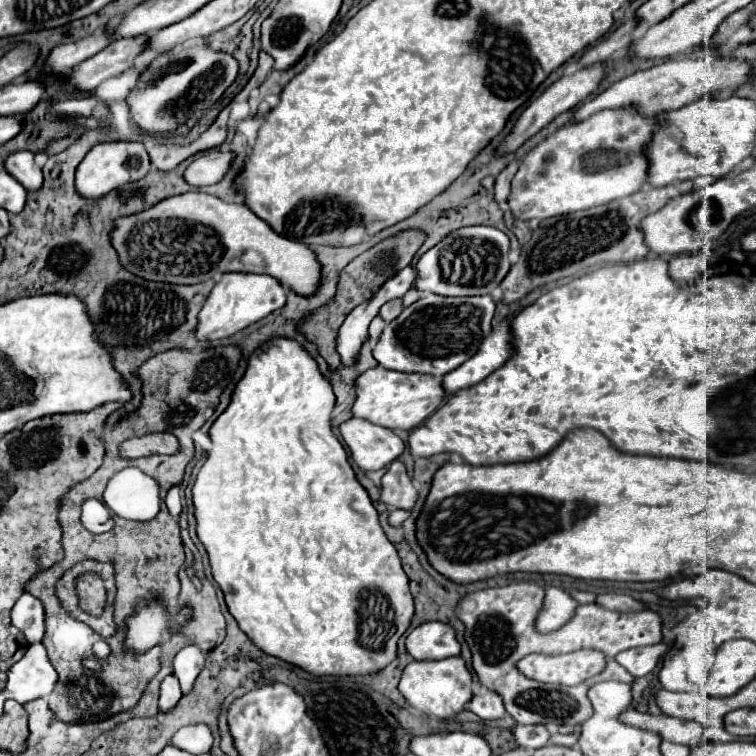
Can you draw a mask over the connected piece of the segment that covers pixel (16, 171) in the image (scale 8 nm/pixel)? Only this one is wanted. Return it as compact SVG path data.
M17 151L7 157L3 167L27 189L27 191L37 191L43 185L43 173L33 161L33 153L29 151Z

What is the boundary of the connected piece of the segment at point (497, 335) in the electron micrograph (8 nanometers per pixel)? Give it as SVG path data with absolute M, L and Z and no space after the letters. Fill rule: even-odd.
M505 319L497 329L491 331L485 343L481 343L477 355L473 355L461 367L451 371L451 375L443 377L443 387L447 391L447 397L457 393L459 389L483 381L489 373L501 367L509 355L511 355L511 329L509 329L509 319Z

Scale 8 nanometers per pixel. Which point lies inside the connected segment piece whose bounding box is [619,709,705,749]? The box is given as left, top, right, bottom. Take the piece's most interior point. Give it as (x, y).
(688, 733)

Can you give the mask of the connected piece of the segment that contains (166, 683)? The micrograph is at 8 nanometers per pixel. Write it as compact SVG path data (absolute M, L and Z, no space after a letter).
M173 675L165 677L161 683L161 693L159 693L159 711L171 711L177 701L181 699L181 689L177 687L177 679L173 679Z

